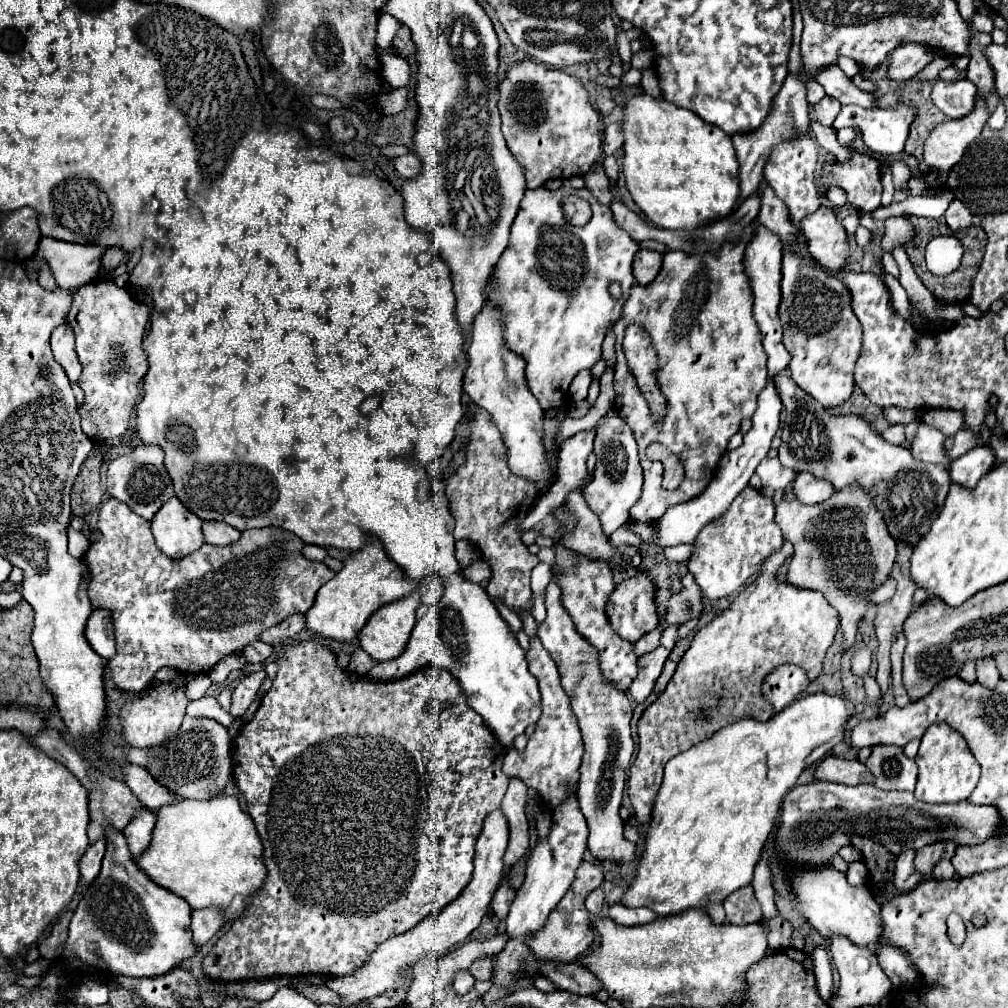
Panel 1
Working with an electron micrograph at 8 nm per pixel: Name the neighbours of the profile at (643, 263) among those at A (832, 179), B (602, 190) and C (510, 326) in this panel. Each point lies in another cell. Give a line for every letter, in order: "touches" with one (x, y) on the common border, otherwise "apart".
A: apart
B: apart
C: touches (631, 265)

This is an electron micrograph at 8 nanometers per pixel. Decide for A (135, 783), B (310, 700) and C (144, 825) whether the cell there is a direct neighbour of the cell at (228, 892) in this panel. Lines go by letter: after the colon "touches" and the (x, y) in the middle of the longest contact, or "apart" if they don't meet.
A: touches (166, 804)
B: touches (260, 859)
C: touches (151, 836)

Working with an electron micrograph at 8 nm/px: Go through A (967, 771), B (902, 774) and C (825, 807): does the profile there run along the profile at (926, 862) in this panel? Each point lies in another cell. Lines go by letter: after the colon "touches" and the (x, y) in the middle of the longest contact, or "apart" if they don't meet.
A: apart
B: apart
C: touches (937, 841)

